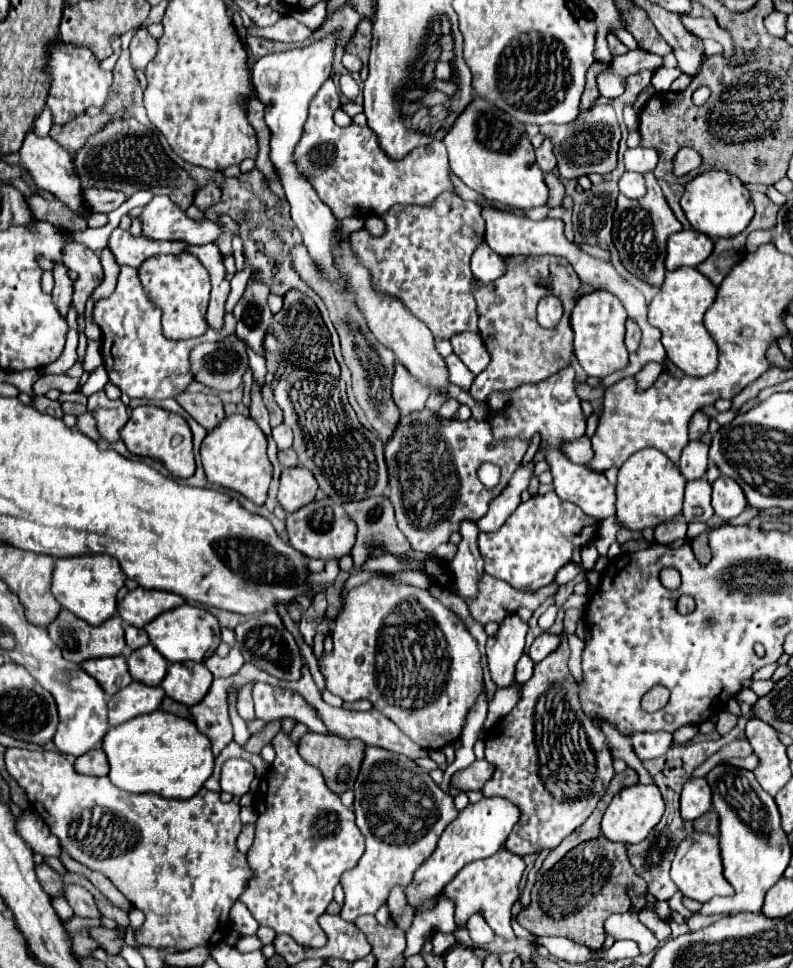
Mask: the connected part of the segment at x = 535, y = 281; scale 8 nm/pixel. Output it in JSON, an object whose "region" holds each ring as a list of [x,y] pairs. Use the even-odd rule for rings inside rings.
{"region":[[[507,255],[503,257],[507,271],[497,279],[491,281],[489,285],[479,285],[475,279],[471,279],[471,295],[477,303],[477,315],[479,315],[479,335],[491,355],[491,363],[483,373],[479,373],[471,385],[471,395],[475,401],[485,401],[489,393],[493,391],[507,391],[515,389],[525,383],[537,383],[547,379],[549,375],[561,371],[563,367],[571,365],[573,357],[573,329],[571,329],[571,311],[581,297],[581,281],[575,273],[575,269],[569,265],[565,257],[557,255]],[[555,295],[563,303],[563,319],[555,329],[545,329],[537,323],[535,317],[535,307],[539,299]]]}

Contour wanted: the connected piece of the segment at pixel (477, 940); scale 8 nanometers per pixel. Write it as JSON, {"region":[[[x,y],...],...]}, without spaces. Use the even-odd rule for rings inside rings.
{"region":[[[473,915],[469,921],[467,921],[467,929],[469,929],[469,935],[471,935],[471,941],[479,947],[491,943],[495,939],[495,933],[491,931],[491,927],[485,923],[485,919],[481,915]]]}

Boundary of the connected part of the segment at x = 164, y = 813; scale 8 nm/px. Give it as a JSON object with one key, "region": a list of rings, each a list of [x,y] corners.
{"region":[[[7,749],[5,765],[9,775],[25,789],[31,807],[41,815],[51,833],[61,841],[63,851],[111,879],[111,883],[145,913],[145,923],[135,931],[143,945],[177,947],[181,951],[223,943],[231,931],[229,911],[243,893],[245,881],[251,877],[245,855],[235,847],[241,831],[239,805],[223,803],[221,793],[201,789],[191,799],[161,799],[157,795],[133,795],[115,787],[109,777],[87,777],[73,769],[65,755],[57,751]]]}

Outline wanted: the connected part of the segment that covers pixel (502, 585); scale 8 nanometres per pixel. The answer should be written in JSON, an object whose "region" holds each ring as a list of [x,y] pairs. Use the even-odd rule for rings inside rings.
{"region":[[[487,573],[481,575],[481,581],[477,583],[479,593],[475,599],[465,599],[471,617],[481,623],[501,623],[505,617],[517,613],[517,609],[527,607],[529,611],[535,611],[547,597],[555,595],[559,591],[559,585],[553,581],[533,593],[519,591],[511,587],[509,583],[495,579]]]}

